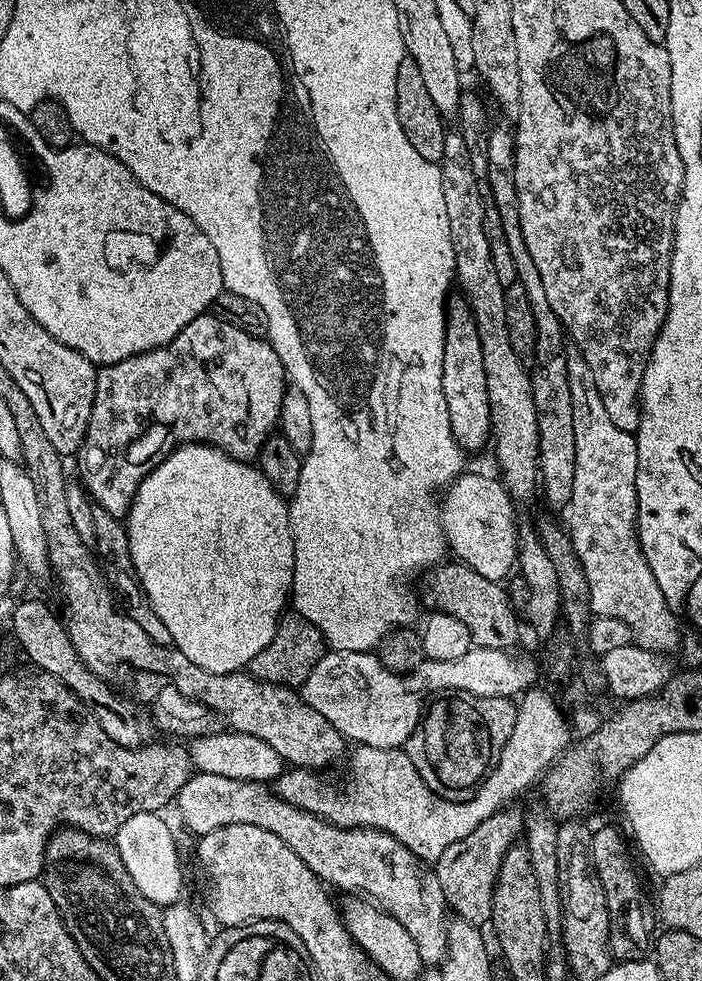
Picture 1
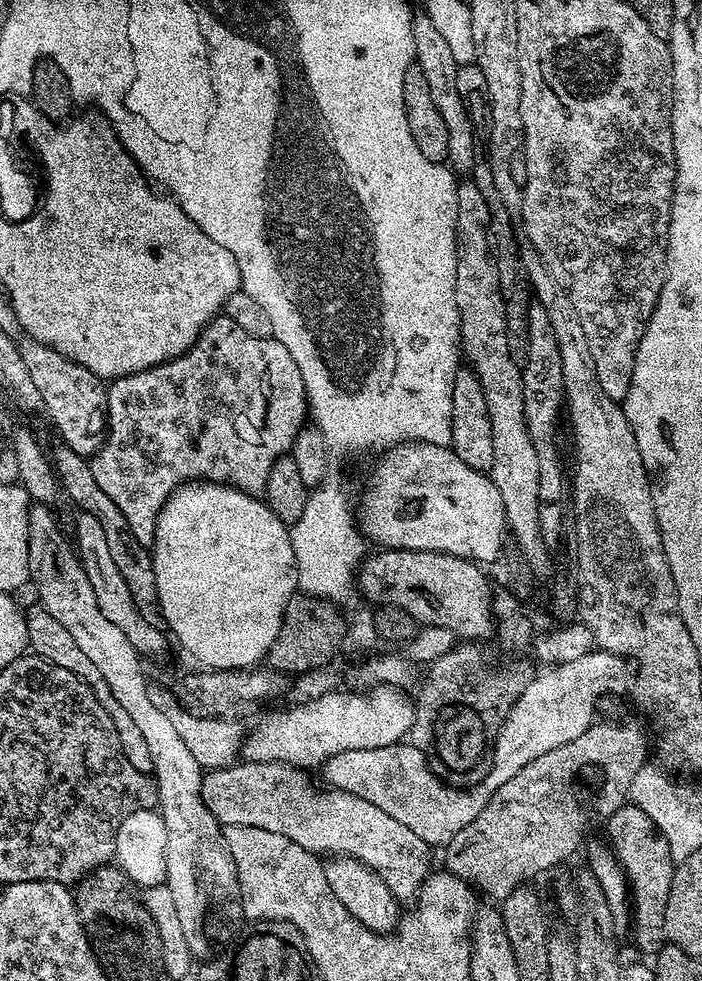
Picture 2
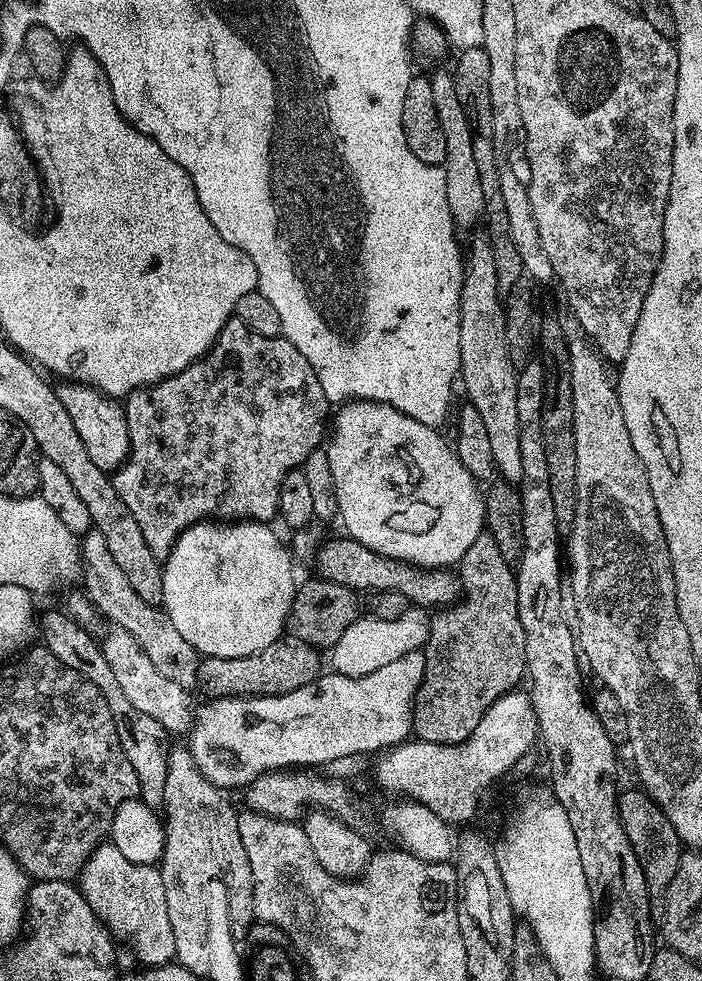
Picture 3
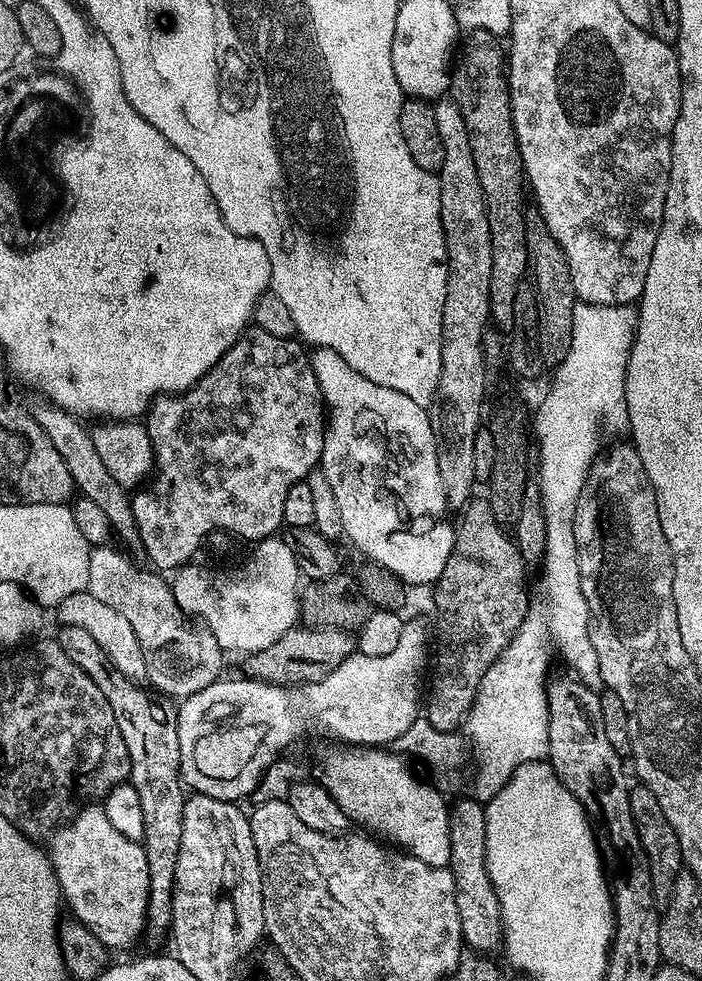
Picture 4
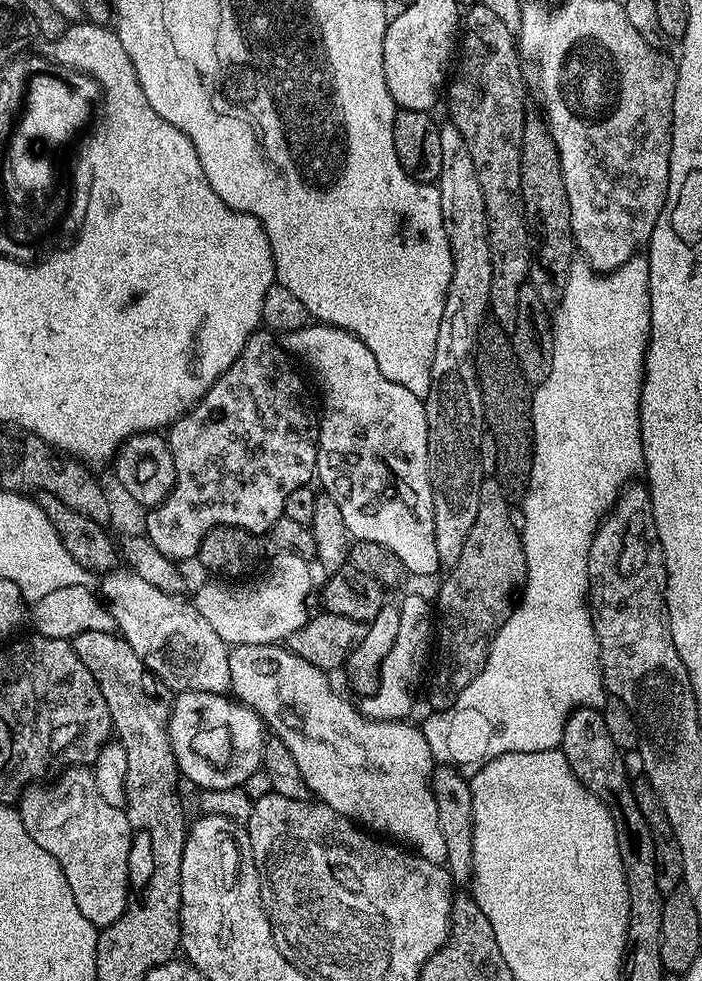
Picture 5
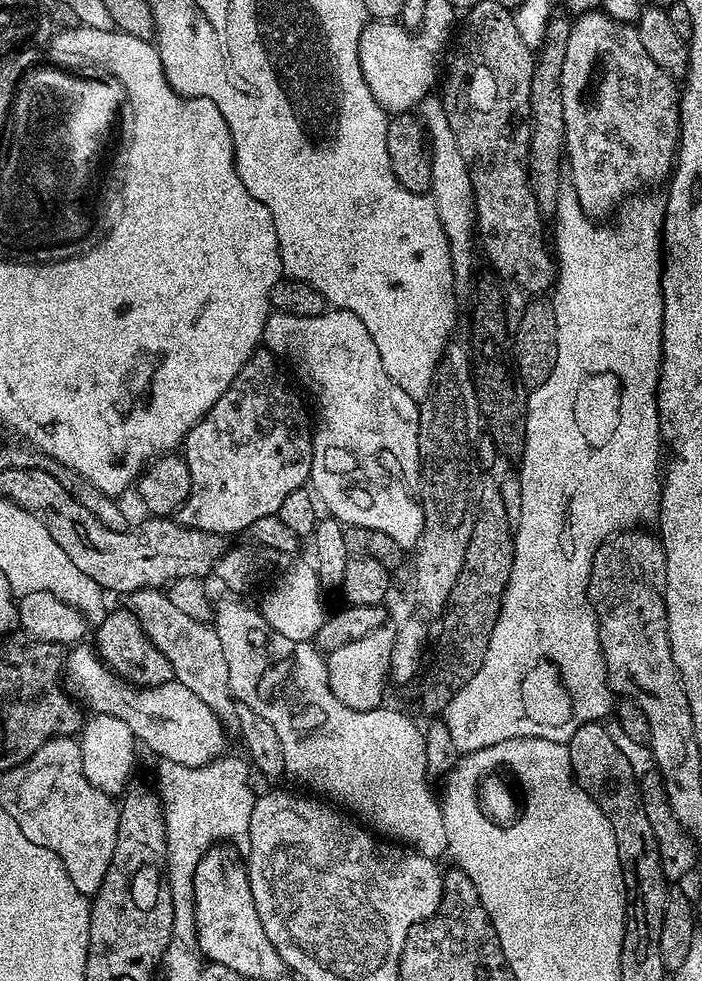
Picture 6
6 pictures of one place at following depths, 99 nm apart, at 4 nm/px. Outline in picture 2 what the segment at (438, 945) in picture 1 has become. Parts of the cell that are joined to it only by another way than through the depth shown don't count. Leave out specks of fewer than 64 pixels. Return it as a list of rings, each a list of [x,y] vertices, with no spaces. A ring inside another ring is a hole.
[[[237,762],[228,768],[214,768],[204,772],[202,794],[204,804],[214,814],[221,825],[258,826],[258,830],[274,830],[274,834],[282,834],[282,838],[290,838],[290,842],[298,842],[306,850],[323,854],[325,857],[349,856],[374,870],[397,901],[411,901],[424,884],[424,880],[433,871],[433,849],[414,830],[402,826],[402,822],[394,822],[390,814],[378,810],[374,802],[366,802],[366,798],[358,798],[349,792],[337,788],[329,788],[315,784],[309,773],[303,768],[293,768],[291,764],[275,764],[274,762]]]

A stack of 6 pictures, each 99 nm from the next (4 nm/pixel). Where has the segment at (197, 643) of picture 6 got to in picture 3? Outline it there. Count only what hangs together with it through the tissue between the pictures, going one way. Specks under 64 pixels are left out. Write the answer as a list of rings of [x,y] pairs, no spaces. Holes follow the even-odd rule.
[[[90,530],[79,541],[80,562],[82,565],[83,591],[92,602],[92,607],[106,619],[112,620],[113,625],[125,628],[138,642],[138,646],[170,678],[170,682],[178,682],[183,688],[191,689],[197,683],[201,655],[196,651],[178,630],[174,630],[174,622],[168,620],[167,615],[157,605],[142,602],[138,594],[134,594],[130,582],[126,582],[126,574],[122,574],[118,562],[114,562],[110,555],[110,546],[106,546],[106,538],[95,530]]]

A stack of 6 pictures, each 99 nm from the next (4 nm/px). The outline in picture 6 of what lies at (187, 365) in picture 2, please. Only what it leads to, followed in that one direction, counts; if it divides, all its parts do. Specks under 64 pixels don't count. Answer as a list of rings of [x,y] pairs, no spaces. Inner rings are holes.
[[[257,350],[234,374],[234,382],[226,386],[226,394],[210,406],[208,413],[186,434],[182,455],[186,466],[190,466],[190,494],[175,514],[183,527],[213,532],[225,538],[234,532],[247,533],[258,518],[275,516],[282,502],[294,490],[305,487],[312,474],[313,421],[308,421],[308,412],[294,389],[284,377],[281,361],[267,350]]]

